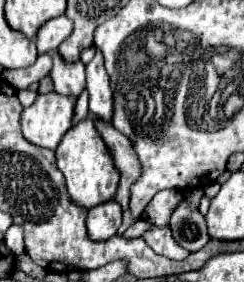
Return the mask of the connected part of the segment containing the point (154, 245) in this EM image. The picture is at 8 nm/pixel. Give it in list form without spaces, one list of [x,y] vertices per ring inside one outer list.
[[[152,224],[150,230],[146,230],[142,234],[142,238],[146,240],[146,244],[160,256],[166,256],[170,260],[184,260],[190,252],[186,248],[182,248],[174,236],[172,236],[172,228],[170,224],[164,224],[164,226],[156,226]]]

